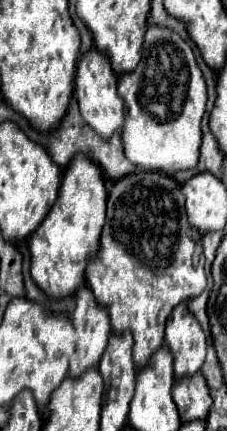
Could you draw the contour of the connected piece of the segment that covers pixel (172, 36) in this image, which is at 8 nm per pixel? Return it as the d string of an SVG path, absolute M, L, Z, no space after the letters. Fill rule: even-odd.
M149 25L145 31L141 61L131 73L125 73L119 77L117 93L125 101L125 109L127 109L123 131L121 131L123 151L133 165L145 171L161 171L167 175L195 167L195 163L199 161L199 147L203 139L201 119L207 107L207 89L205 89L205 79L201 75L201 69L195 63L193 49L179 33L167 27ZM177 99L181 101L181 111L175 111Z

